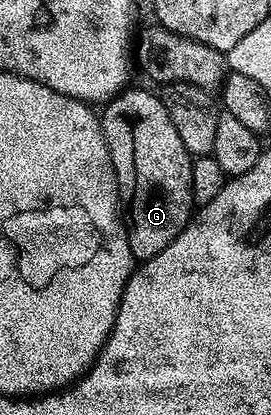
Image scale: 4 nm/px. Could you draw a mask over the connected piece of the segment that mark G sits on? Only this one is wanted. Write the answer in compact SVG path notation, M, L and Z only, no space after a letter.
M126 88L104 106L101 130L117 176L117 195L134 262L159 255L187 227L195 212L191 191L193 157L183 147L167 107L156 92Z

